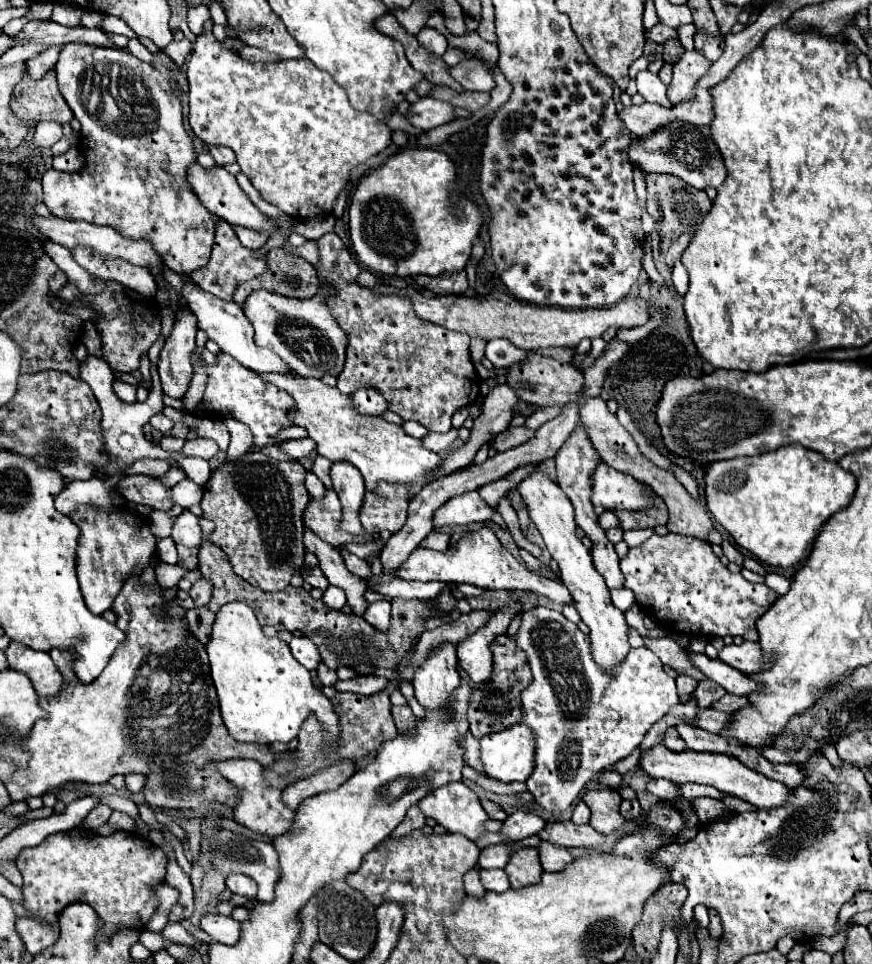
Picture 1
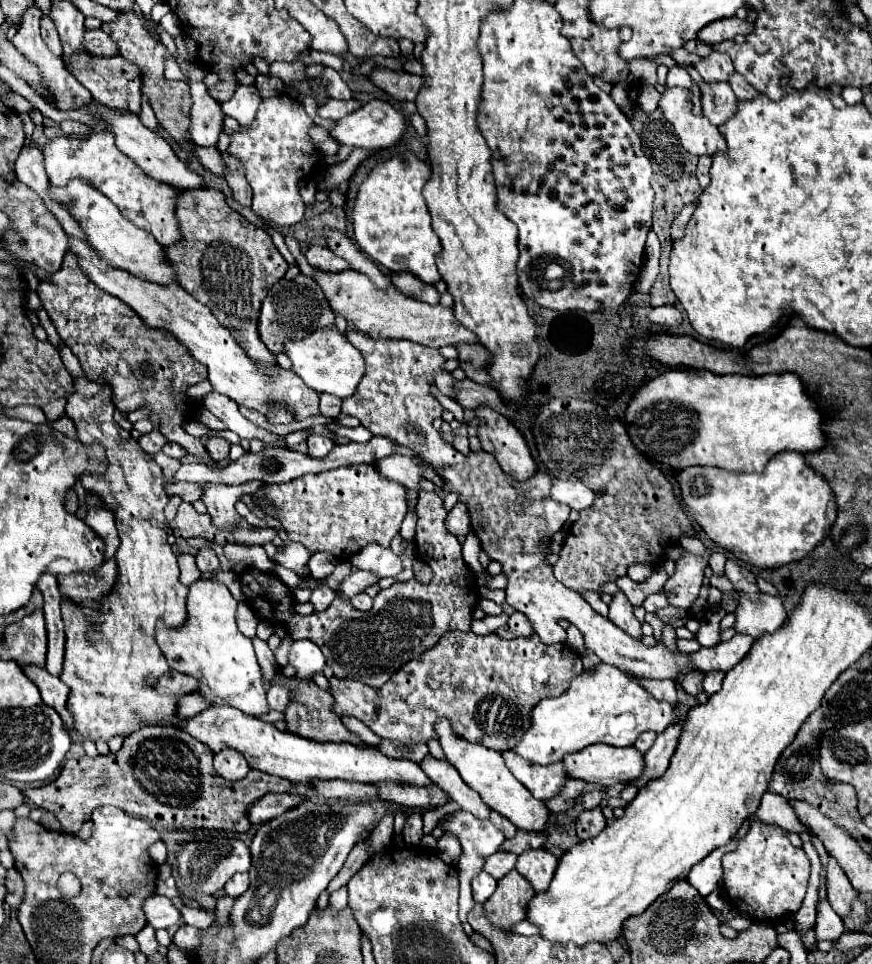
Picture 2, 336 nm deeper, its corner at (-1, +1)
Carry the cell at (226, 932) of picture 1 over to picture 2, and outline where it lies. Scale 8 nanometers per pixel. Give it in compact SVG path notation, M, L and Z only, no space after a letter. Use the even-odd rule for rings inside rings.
M159 894L150 896L144 901L143 911L147 922L151 924L155 930L167 929L169 926L177 924L179 918L181 918L179 910L171 904L171 900L165 898L165 896L159 896Z

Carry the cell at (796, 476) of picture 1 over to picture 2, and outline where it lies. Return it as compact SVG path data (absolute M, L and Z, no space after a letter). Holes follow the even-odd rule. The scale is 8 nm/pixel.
M799 452L775 454L759 474L735 474L713 466L691 466L679 470L675 480L683 504L703 532L737 560L757 568L775 568L801 560L827 538L837 518L837 504L829 484L805 464Z

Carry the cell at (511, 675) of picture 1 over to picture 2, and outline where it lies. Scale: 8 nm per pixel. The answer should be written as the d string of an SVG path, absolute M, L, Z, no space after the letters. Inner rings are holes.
M447 632L445 636L441 636L439 644L435 644L433 648L429 648L429 652L423 652L417 660L411 660L409 664L403 664L381 688L369 688L367 684L357 684L355 680L339 680L339 678L329 678L329 692L333 694L335 698L335 704L333 704L333 712L337 716L355 716L359 718L363 724L367 724L379 738L383 740L393 740L393 742L399 742L401 746L413 746L413 744L427 744L429 740L437 740L437 734L435 734L435 724L439 718L447 718L453 726L453 732L457 732L459 738L467 740L467 742L477 742L489 750L495 750L495 752L503 752L507 748L515 748L523 734L527 732L529 724L531 724L531 710L537 706L537 702L541 702L543 698L549 698L549 696L561 696L569 684L571 684L571 678L577 676L577 670L575 670L575 662L577 662L579 654L575 650L571 650L567 644L543 644L537 636L529 636L529 638L513 638L513 640L503 640L495 634L487 634L487 636L477 636L473 632Z

